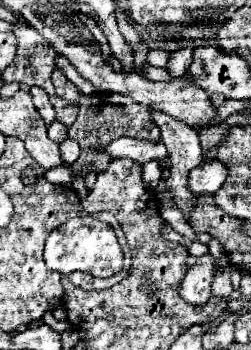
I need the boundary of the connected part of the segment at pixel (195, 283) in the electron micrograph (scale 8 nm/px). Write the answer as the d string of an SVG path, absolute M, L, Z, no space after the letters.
M204 255L200 257L194 267L190 267L186 271L186 277L182 281L182 289L180 295L194 305L204 305L210 299L210 285L214 279L214 271L216 271L216 259L212 255Z

